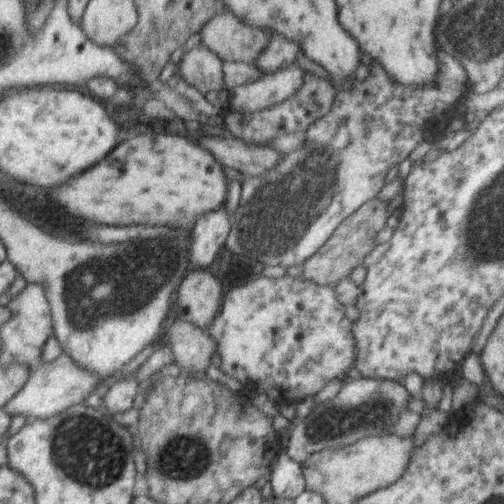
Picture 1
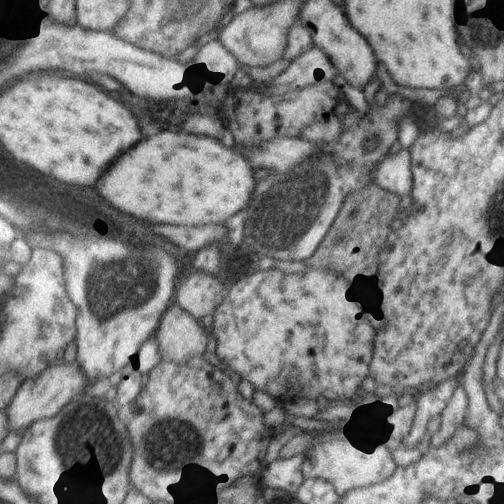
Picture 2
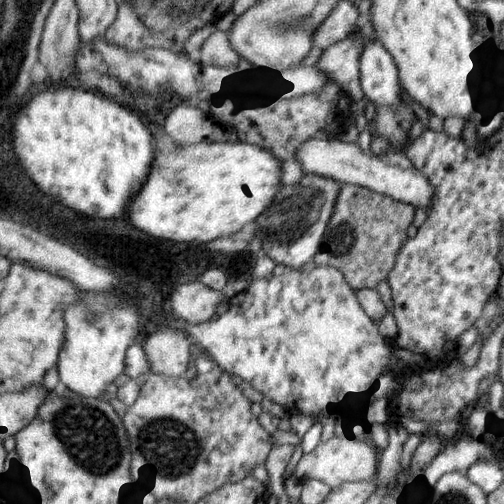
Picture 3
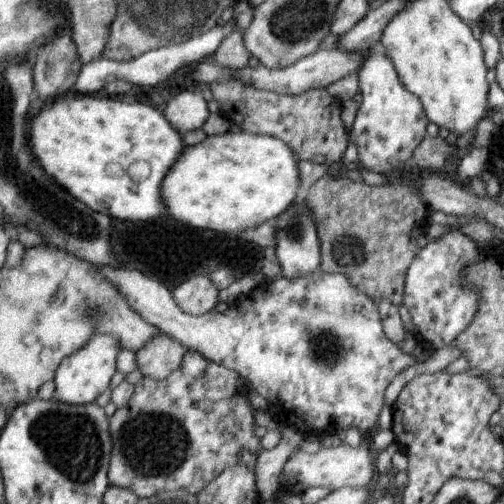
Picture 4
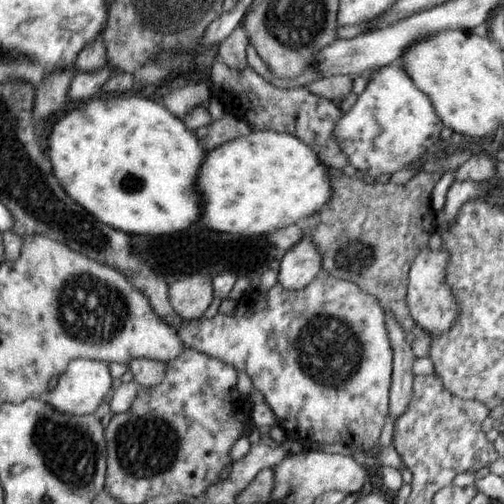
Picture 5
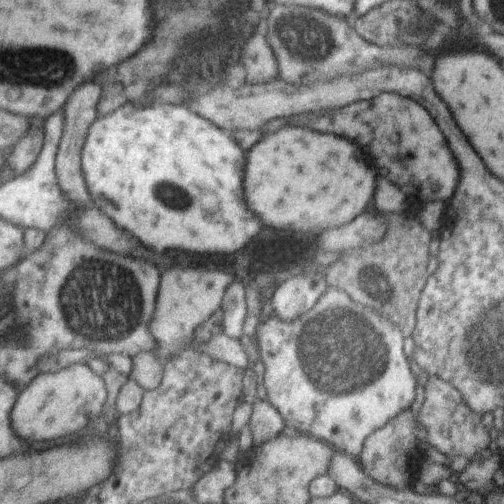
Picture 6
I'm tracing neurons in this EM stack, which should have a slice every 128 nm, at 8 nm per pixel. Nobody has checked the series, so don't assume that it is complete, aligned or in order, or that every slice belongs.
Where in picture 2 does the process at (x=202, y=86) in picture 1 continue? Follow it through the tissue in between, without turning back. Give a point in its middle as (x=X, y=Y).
(x=219, y=65)

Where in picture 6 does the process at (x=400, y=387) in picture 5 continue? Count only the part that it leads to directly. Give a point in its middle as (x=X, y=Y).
(x=391, y=456)

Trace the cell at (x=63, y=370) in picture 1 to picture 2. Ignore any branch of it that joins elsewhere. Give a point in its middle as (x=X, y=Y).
(x=48, y=395)

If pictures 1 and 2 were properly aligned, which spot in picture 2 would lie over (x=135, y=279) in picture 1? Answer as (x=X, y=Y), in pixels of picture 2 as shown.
(x=140, y=271)

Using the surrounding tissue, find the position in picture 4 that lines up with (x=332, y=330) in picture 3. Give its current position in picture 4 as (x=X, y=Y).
(x=340, y=334)

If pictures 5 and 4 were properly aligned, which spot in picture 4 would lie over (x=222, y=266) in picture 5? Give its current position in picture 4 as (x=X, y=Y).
(x=224, y=265)

